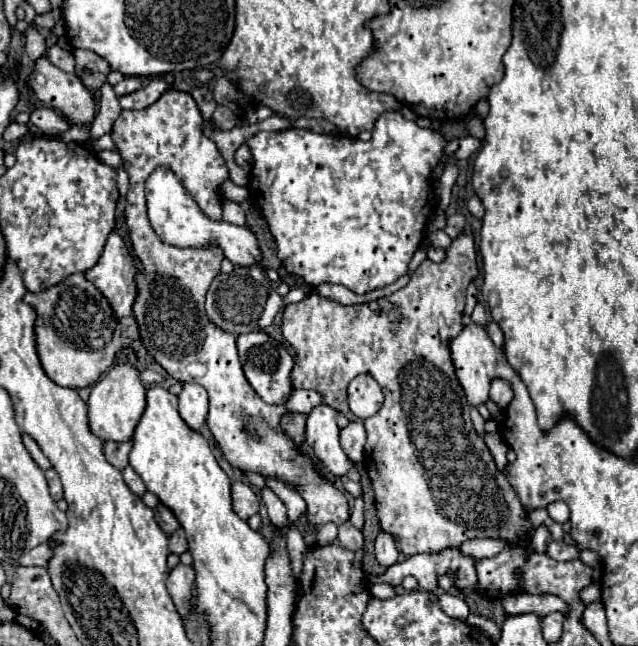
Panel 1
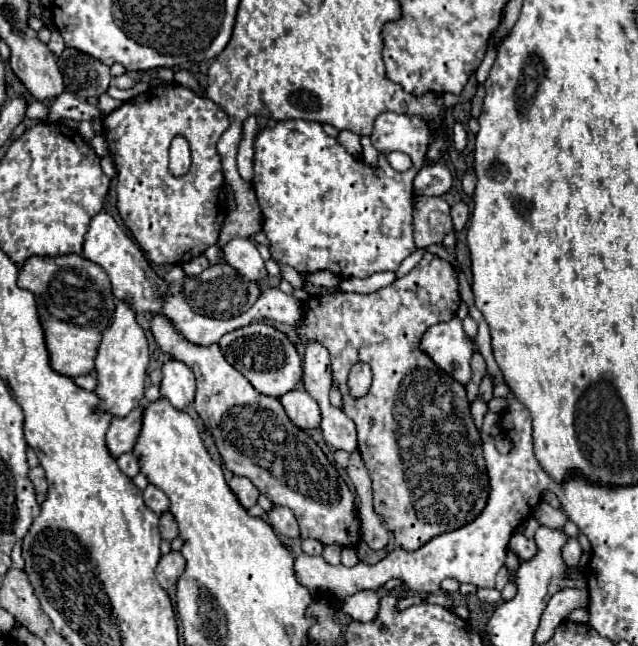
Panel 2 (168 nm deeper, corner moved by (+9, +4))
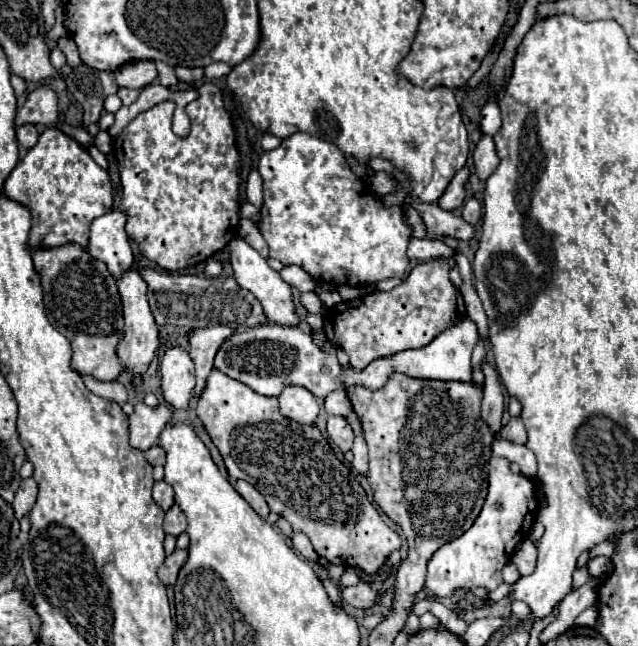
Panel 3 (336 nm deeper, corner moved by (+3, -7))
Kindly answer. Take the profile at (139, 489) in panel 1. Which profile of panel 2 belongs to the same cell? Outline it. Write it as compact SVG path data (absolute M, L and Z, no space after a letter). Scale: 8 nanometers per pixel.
M125 452L123 456L117 458L119 468L123 470L123 474L127 474L129 478L135 478L139 472L139 456L135 452Z

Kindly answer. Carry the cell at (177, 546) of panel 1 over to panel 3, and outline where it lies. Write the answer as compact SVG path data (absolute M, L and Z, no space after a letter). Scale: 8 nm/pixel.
M173 505L173 507L165 513L163 531L165 531L167 535L175 535L175 537L179 537L181 533L185 533L185 529L187 529L187 519L185 519L183 511L181 511L177 505Z

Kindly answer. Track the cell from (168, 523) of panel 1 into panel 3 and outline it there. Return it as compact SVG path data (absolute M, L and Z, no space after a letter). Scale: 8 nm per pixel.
M157 481L153 485L153 499L163 511L169 511L173 505L173 489L165 481Z

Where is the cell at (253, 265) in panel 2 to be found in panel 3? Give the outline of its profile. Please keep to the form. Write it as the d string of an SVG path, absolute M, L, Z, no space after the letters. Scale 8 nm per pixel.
M235 237L231 243L229 243L229 249L231 249L231 267L233 267L233 273L235 273L235 279L237 283L251 291L263 305L263 311L265 315L273 321L273 323L279 323L279 325L287 325L287 323L297 323L297 315L295 315L295 307L293 307L293 297L291 297L291 287L279 277L277 271L273 271L267 261L251 247L247 245L243 239Z

